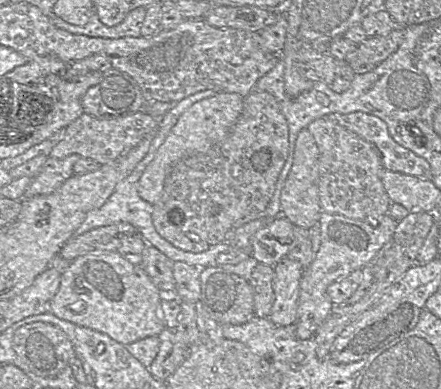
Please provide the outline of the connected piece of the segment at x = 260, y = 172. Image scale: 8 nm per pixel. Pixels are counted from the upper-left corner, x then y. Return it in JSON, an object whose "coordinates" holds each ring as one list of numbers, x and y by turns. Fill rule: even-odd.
{"coordinates":[[252,90,244,97,240,118,221,143,206,153,180,160,170,170,161,198,153,204,152,221,156,231,176,248,191,253,201,253,222,243,237,220,266,209,288,153,288,124,277,100,268,92]]}

